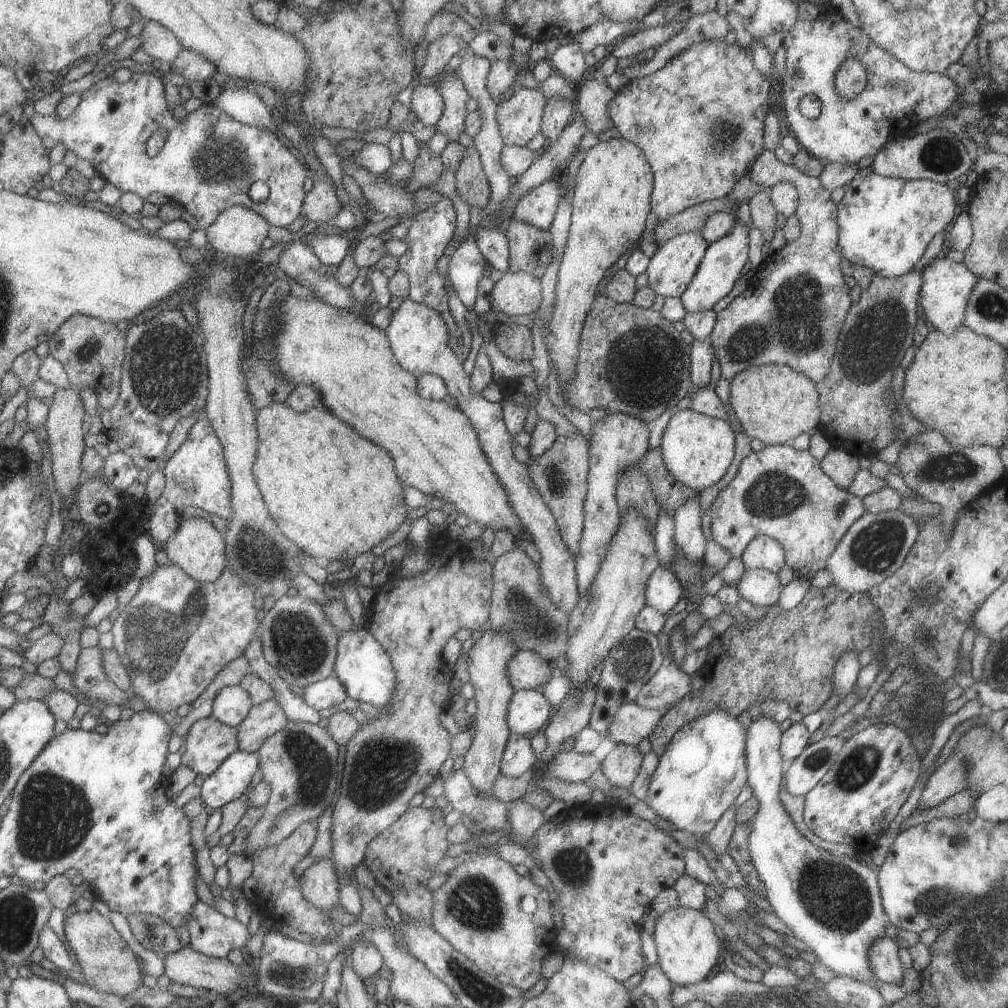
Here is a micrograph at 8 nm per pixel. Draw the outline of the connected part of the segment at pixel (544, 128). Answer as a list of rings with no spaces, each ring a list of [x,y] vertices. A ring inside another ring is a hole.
[[[558,94],[547,100],[539,127],[540,133],[545,136],[546,144],[555,142],[559,138],[574,114],[574,103],[561,98]]]

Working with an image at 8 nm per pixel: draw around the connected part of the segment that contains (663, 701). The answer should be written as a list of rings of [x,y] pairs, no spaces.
[[[688,604],[679,613],[667,618],[658,633],[660,658],[659,668],[652,677],[639,689],[634,703],[642,709],[658,709],[671,706],[681,700],[691,689],[689,675],[675,667],[672,653],[669,652],[668,639],[671,629],[695,608],[695,604]]]

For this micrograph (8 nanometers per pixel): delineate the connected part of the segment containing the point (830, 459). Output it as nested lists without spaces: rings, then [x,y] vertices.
[[[831,446],[820,460],[821,470],[843,490],[848,489],[856,472],[861,468],[860,458]]]

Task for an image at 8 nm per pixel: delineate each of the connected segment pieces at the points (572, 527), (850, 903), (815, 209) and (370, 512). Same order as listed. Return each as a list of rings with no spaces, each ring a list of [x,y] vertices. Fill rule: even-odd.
[[[577,436],[557,438],[551,446],[527,465],[527,470],[544,505],[554,516],[563,544],[575,555],[579,550],[580,536],[584,523],[584,500],[588,475],[588,449],[586,438]]]
[[[763,713],[757,715],[746,729],[746,784],[758,800],[758,809],[751,820],[748,851],[751,862],[764,886],[764,896],[773,914],[795,935],[800,947],[815,955],[816,961],[826,966],[833,975],[852,978],[875,986],[866,950],[877,938],[885,935],[886,914],[881,904],[876,872],[856,856],[833,855],[809,843],[795,828],[793,821],[779,801],[779,784],[785,771],[785,761],[780,753],[781,730],[779,723]]]
[[[766,149],[761,151],[751,163],[746,176],[749,176],[755,184],[764,187],[778,181],[790,182],[795,187],[798,205],[794,215],[798,218],[800,233],[795,240],[786,242],[781,250],[775,250],[765,256],[750,277],[746,289],[737,294],[723,310],[716,314],[713,330],[707,339],[711,340],[714,356],[719,364],[720,376],[728,382],[735,374],[744,371],[747,367],[773,363],[787,365],[815,384],[829,370],[837,335],[852,305],[850,288],[845,285],[844,275],[839,266],[842,256],[837,244],[836,204],[831,201],[830,192],[823,188],[818,178],[805,176],[792,164],[782,163],[775,157],[773,151]]]
[[[273,401],[255,413],[257,448],[255,460],[252,464],[253,476],[262,494],[262,499],[266,503],[267,512],[271,515],[277,528],[283,536],[286,536],[292,543],[298,546],[298,549],[305,554],[305,558],[322,564],[335,561],[346,563],[347,560],[353,560],[355,556],[371,550],[373,546],[377,546],[381,540],[387,538],[389,534],[393,534],[397,530],[399,524],[405,519],[405,512],[407,512],[409,507],[403,501],[403,496],[401,496],[403,484],[397,480],[396,472],[393,470],[393,460],[389,458],[387,452],[383,452],[383,448],[377,448],[377,444],[371,444],[369,440],[357,436],[347,424],[343,424],[341,420],[337,420],[327,410],[315,410],[315,408],[311,408],[307,412],[296,413],[285,403]]]

